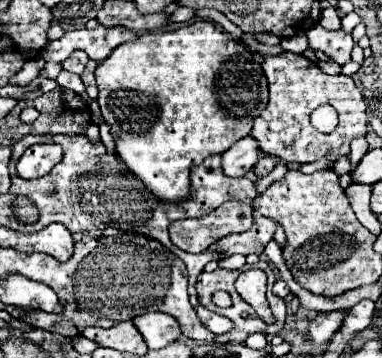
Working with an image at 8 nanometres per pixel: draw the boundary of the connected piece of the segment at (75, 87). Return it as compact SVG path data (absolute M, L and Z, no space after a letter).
M62 71L56 81L58 81L58 85L64 87L64 89L70 89L70 91L76 91L76 93L80 93L80 95L86 95L86 87L84 87L80 75L74 75L74 73L70 73L70 71Z

